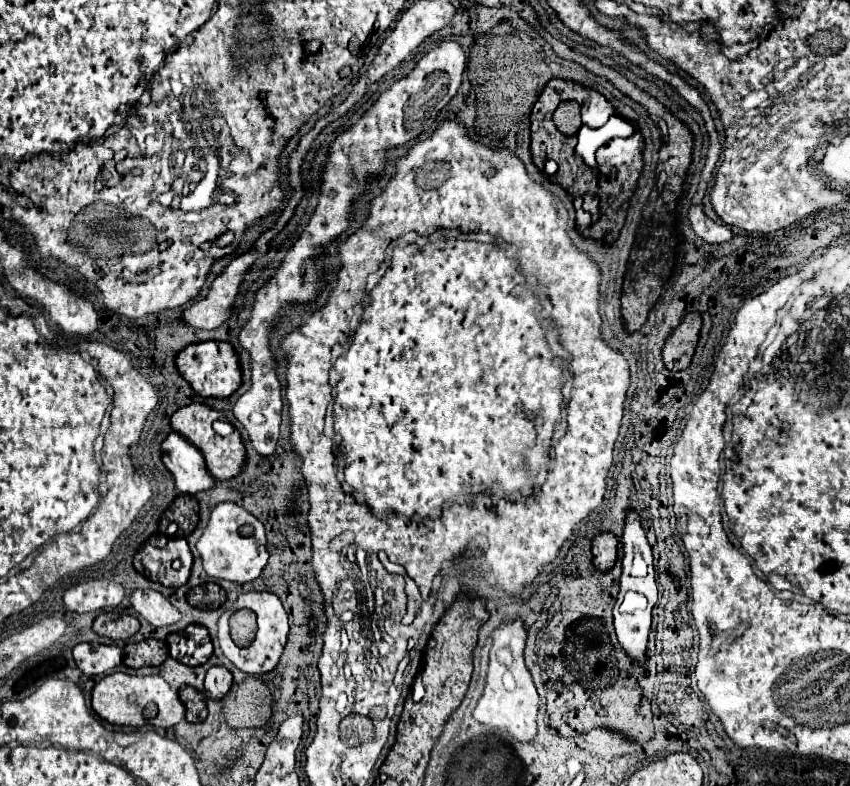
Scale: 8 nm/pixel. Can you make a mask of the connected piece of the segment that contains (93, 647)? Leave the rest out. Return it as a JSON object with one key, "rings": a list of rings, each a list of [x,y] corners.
{"rings":[[[80,643],[74,647],[74,661],[84,675],[102,675],[122,663],[122,649],[102,643]]]}

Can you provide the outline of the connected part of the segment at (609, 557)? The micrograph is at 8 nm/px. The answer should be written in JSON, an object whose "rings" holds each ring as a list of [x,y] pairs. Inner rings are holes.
{"rings":[[[602,533],[592,541],[594,567],[602,573],[610,571],[618,559],[618,539],[612,533]]]}

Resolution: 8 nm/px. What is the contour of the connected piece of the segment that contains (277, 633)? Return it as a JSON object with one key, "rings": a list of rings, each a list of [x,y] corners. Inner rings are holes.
{"rings":[[[250,591],[250,593],[242,593],[230,609],[226,609],[222,613],[222,617],[218,619],[218,641],[220,641],[220,649],[222,653],[244,673],[248,675],[260,675],[260,673],[266,673],[266,671],[272,671],[282,655],[282,649],[286,645],[286,635],[288,635],[288,615],[286,615],[286,609],[282,607],[282,601],[278,599],[278,595],[274,593],[258,593],[258,591]],[[236,609],[252,609],[256,615],[258,615],[258,631],[256,631],[256,637],[254,641],[248,645],[248,647],[238,647],[230,633],[228,633],[228,617],[236,611]]]}

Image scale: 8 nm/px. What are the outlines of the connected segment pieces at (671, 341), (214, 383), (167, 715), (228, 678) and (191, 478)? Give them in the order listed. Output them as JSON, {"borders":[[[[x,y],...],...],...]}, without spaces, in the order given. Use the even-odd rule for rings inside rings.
{"borders":[[[[688,313],[678,329],[666,339],[662,357],[664,365],[670,371],[684,371],[694,355],[694,349],[698,345],[698,333],[702,327],[700,313]]],[[[202,341],[192,343],[176,355],[176,367],[180,375],[192,385],[202,397],[228,397],[240,387],[240,365],[238,355],[230,343],[224,341]]],[[[112,673],[106,675],[102,681],[96,683],[92,691],[92,709],[94,713],[108,721],[112,725],[130,725],[130,727],[142,727],[142,725],[154,725],[154,727],[174,727],[184,719],[184,703],[180,701],[178,693],[160,677],[160,675],[128,675],[128,673]],[[148,703],[158,705],[158,715],[152,719],[144,717],[144,709]]],[[[210,667],[204,681],[204,691],[210,699],[222,699],[232,685],[232,673],[226,667]]],[[[168,433],[162,441],[162,463],[170,471],[180,493],[198,493],[214,485],[214,477],[206,471],[202,453],[180,433]]]]}

